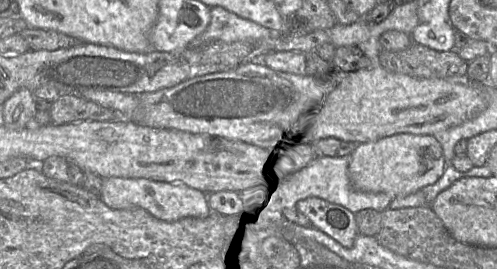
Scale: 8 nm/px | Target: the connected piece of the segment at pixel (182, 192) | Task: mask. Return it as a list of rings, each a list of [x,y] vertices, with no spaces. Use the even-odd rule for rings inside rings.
[[[103,178],[100,198],[111,209],[141,208],[164,222],[173,222],[186,217],[206,218],[211,214],[207,194],[183,183],[145,178]]]

